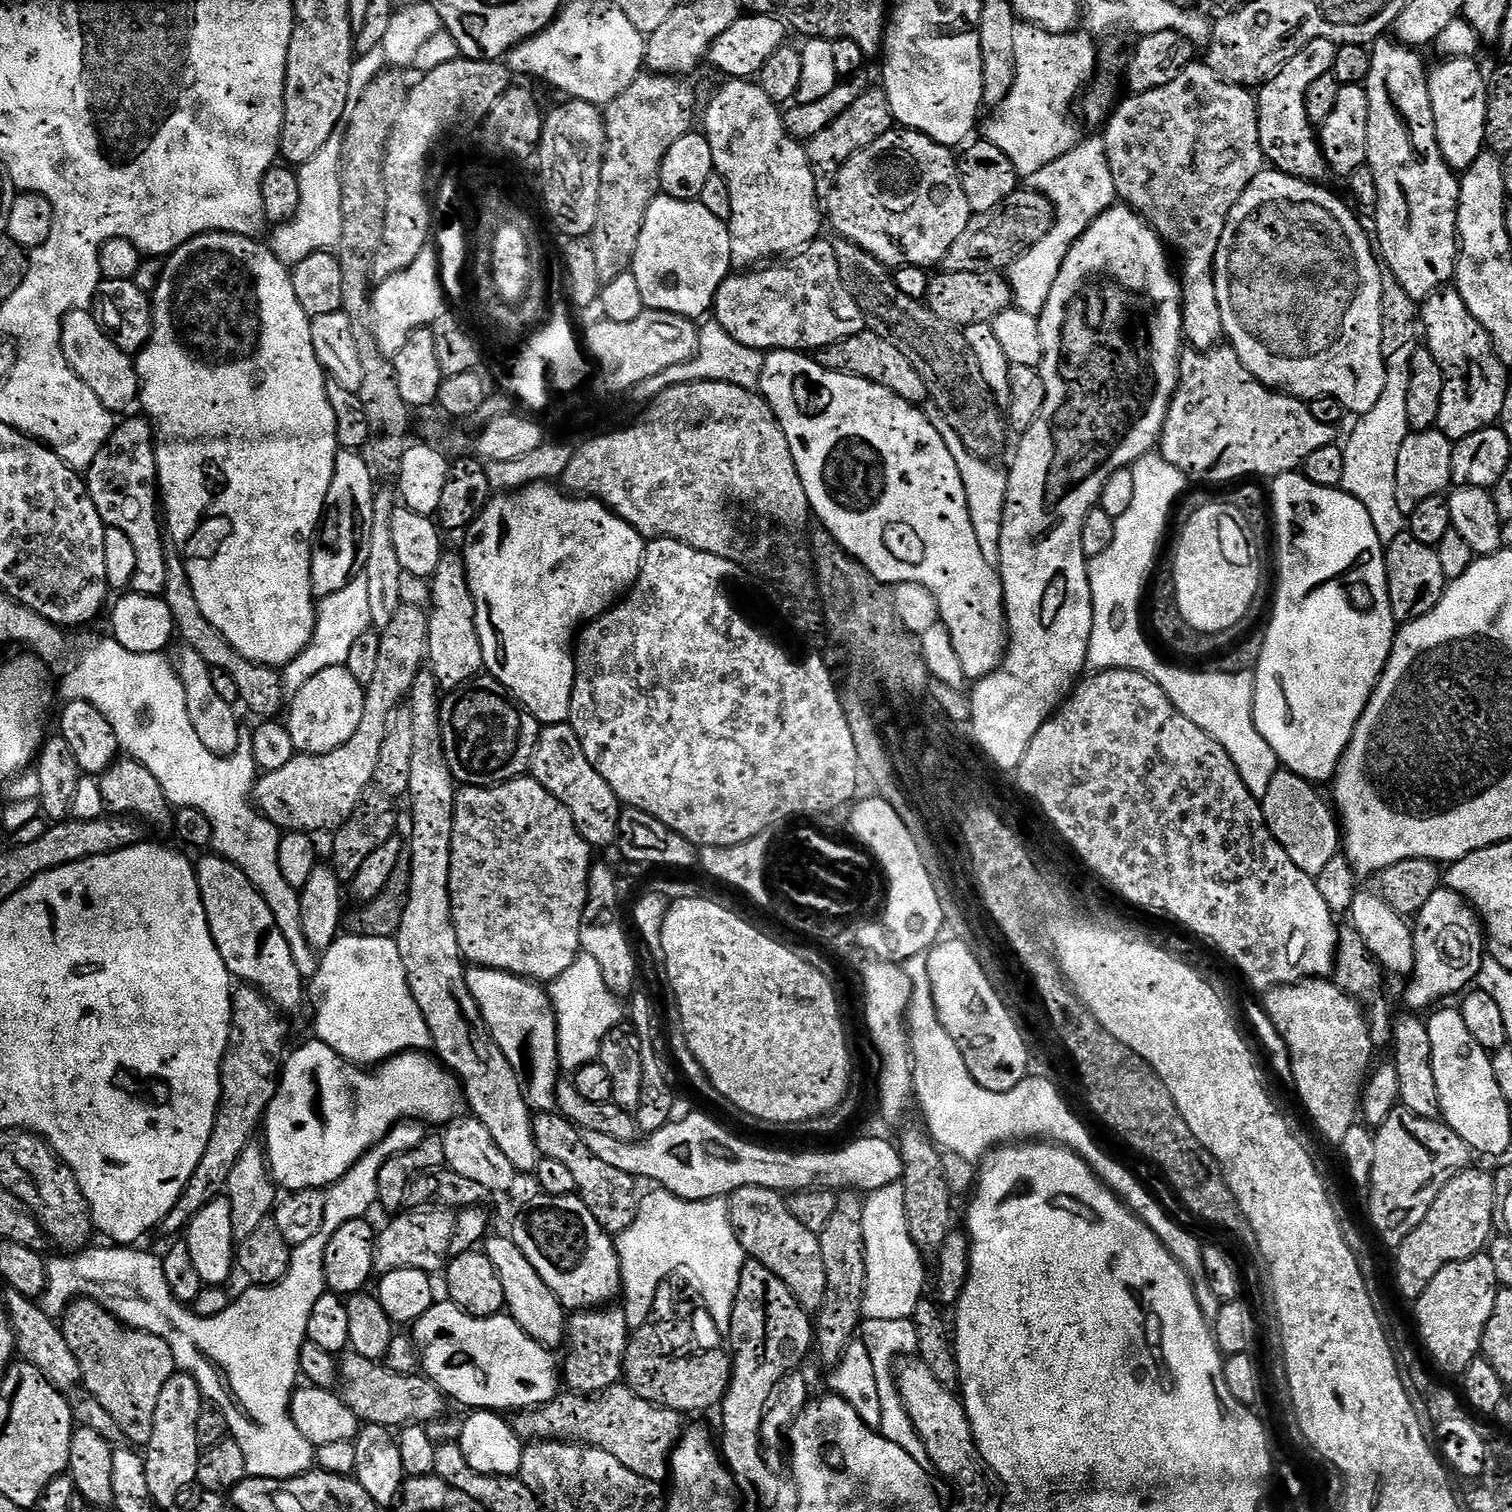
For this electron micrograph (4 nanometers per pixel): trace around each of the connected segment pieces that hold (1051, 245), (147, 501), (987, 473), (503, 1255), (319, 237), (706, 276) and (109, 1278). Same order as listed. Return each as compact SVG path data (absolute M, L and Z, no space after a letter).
M1097 134L1089 140L1081 139L1075 148L1062 154L1062 158L1054 158L1054 162L1050 162L1050 166L1042 166L1038 174L1027 176L1026 184L1031 191L1040 193L1050 201L1054 219L1046 238L1042 238L1042 242L1038 242L1025 256L1019 256L1012 263L1012 267L1007 269L1006 279L1012 286L1015 307L1021 312L1039 317L1040 311L1047 306L1048 299L1054 293L1060 267L1074 242L1107 208L1117 203L1103 135Z
M144 418L128 420L125 424L123 421L87 468L86 483L90 498L105 525L122 530L122 534L130 538L130 546L134 546L136 573L130 585L131 591L138 596L163 597L164 587L168 584L168 560L164 557L164 544L160 541L162 520L158 515L153 425Z
M930 404L924 410L927 420L943 436L947 449L954 457L955 465L958 466L962 477L962 484L966 489L967 508L970 510L970 520L974 526L974 532L978 537L978 544L982 549L983 557L992 565L999 565L1000 562L1000 544L1001 544L1001 526L1004 521L1005 502L1008 497L1008 478L1007 473L1001 469L994 468L994 464L989 461L978 459L976 456L966 450L961 436L946 424L944 415Z
M489 1235L487 1244L486 1255L498 1270L498 1278L502 1282L507 1315L516 1320L530 1338L534 1338L545 1348L556 1350L559 1344L561 1347L566 1340L569 1317L559 1298L552 1293L550 1286L546 1286L546 1282L542 1282L538 1270L530 1266L526 1254L522 1254L520 1247L507 1235Z
M379 48L359 55L351 66L349 93L345 117L340 119L325 146L312 158L307 166L308 184L306 180L306 198L301 199L299 209L291 220L275 229L270 247L272 253L284 264L294 266L315 252L333 251L340 245L344 215L342 214L342 186L340 180L341 161L344 155L345 131L348 129L347 116L354 112L358 101L366 92L366 87L385 71L387 60Z
M658 194L654 198L654 202L650 202L650 210L646 210L646 222L642 222L642 234L638 238L638 250L632 259L631 274L638 282L638 286L644 295L645 309L654 312L669 312L675 316L686 316L689 318L697 318L696 316L704 316L713 311L716 303L716 295L722 286L722 282L727 280L733 271L732 262L732 232L728 229L727 223L719 220L704 206L700 200L675 200L669 196Z
M405 1122L396 1125L383 1140L379 1141L355 1166L335 1184L324 1192L324 1225L310 1242L302 1242L292 1248L290 1266L283 1280L271 1286L248 1286L240 1297L233 1299L222 1314L214 1318L203 1319L195 1311L187 1308L170 1290L166 1281L163 1259L139 1248L130 1246L107 1246L108 1248L91 1247L74 1257L57 1256L47 1261L47 1290L40 1300L44 1313L52 1318L61 1317L69 1306L78 1299L94 1299L116 1320L125 1327L136 1331L148 1332L162 1338L170 1346L177 1371L183 1375L195 1378L204 1394L205 1401L221 1408L228 1418L231 1431L240 1441L246 1454L246 1466L249 1476L287 1480L300 1476L311 1469L315 1461L315 1445L309 1443L306 1437L294 1426L290 1405L292 1394L298 1387L300 1375L300 1348L308 1340L310 1326L310 1310L314 1310L314 1302L326 1295L324 1282L324 1259L326 1246L330 1238L346 1222L363 1220L368 1211L377 1207L378 1172L390 1158L402 1155L411 1148L417 1148L426 1135L425 1129L416 1122Z

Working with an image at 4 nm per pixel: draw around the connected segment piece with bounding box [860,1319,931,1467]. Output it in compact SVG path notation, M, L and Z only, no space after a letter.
M865 1319L860 1326L860 1340L866 1346L876 1372L878 1397L880 1397L880 1406L882 1406L882 1422L880 1424L881 1435L884 1435L888 1440L894 1442L895 1445L906 1450L920 1465L927 1467L931 1463L929 1452L926 1450L924 1442L917 1434L916 1427L913 1426L913 1420L905 1409L904 1400L901 1398L899 1389L896 1386L896 1374L894 1371L894 1365L899 1359L911 1357L918 1352L918 1334L915 1321L913 1319Z

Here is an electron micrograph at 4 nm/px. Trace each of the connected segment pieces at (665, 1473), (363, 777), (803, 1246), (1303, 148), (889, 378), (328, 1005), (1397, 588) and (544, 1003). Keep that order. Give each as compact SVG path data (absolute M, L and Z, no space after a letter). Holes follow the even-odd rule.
M621 1382L591 1398L579 1394L557 1395L555 1400L541 1408L530 1408L519 1413L511 1426L525 1442L558 1440L579 1442L590 1448L601 1448L606 1454L614 1454L626 1470L634 1470L647 1480L664 1482L670 1476L672 1449L679 1444L685 1431L681 1413L664 1408L660 1404L646 1402Z
M397 611L395 618L390 622L390 626L386 626L379 633L380 649L376 652L376 673L373 674L372 681L367 681L362 722L358 726L358 730L354 730L354 738L350 738L350 742L346 742L346 746L338 746L338 750L334 750L328 756L297 754L292 757L290 762L286 762L286 766L282 766L282 770L265 772L257 779L251 795L254 807L261 816L264 816L277 828L287 830L292 834L335 833L351 819L352 813L365 799L366 794L364 794L364 791L368 787L370 789L373 787L378 768L378 753L382 751L382 742L386 738L390 721L393 719L392 711L403 700L405 703L406 697L411 693L414 682L418 678L418 674L425 667L426 657L429 655L429 617L425 614L425 611L404 611Z
M769 1188L738 1189L730 1197L730 1211L732 1227L747 1255L778 1274L805 1312L819 1313L824 1307L828 1290L819 1235L806 1230L806 1226L802 1226L802 1222L790 1214L785 1197Z
M1315 40L1302 46L1302 50L1259 89L1257 114L1261 150L1265 161L1269 165L1272 163L1276 172L1285 172L1298 180L1323 181L1326 173L1324 153L1320 151L1317 129L1306 114L1306 90L1310 90L1318 78L1331 73L1337 47L1332 40Z
M865 330L828 348L821 348L815 353L814 359L826 370L841 372L845 378L866 380L869 385L886 386L893 394L911 404L920 406L929 399L928 384L922 378L922 374L918 374L910 358L906 358L902 350L898 350L898 346L879 331Z
M340 934L335 942L326 950L322 952L319 957L320 965L316 968L316 973L313 974L312 980L310 976L310 1004L316 1007L316 1032L315 1035L323 1042L326 1046L330 1046L335 1050L336 1053L343 1060L351 1061L351 1063L357 1066L376 1066L381 1063L381 1061L386 1061L392 1059L394 1052L392 1048L395 1044L400 1045L405 1052L424 1052L426 1046L420 1040L425 1040L425 1042L431 1041L432 1035L428 1029L428 1023L426 1018L422 1014L422 1010L418 1006L418 1002L414 998L414 994L410 990L408 985L408 979L406 978L406 966L402 966L402 954L398 954L398 946L396 945L395 939L393 937L384 938L370 938L356 936L353 934ZM360 1048L384 1048L380 1052L380 1056L376 1052L360 1052Z
M1406 530L1394 538L1394 542L1386 545L1384 560L1388 563L1388 593L1397 625L1408 624L1411 620L1430 614L1430 610L1438 606L1446 587L1439 551L1433 545L1418 542Z
M472 966L467 969L468 989L476 1005L480 1007L480 1017L488 1027L493 1042L506 1054L510 1066L526 1077L526 1095L529 1105L537 1113L551 1113L556 1108L556 1082L562 1069L556 1042L556 1014L552 1008L552 997L543 992L535 980L525 980L523 976L511 976L508 972L499 972L493 968Z

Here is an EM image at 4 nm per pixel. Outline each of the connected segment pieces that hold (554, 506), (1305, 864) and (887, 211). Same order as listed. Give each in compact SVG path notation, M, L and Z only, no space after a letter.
M541 482L519 492L493 495L479 518L466 529L468 537L462 551L471 590L488 603L488 616L500 639L504 673L499 673L498 679L544 726L568 720L576 681L574 641L582 626L603 616L636 583L646 547L645 537L599 500L573 498L552 487L556 486Z
M1279 769L1270 782L1264 797L1261 797L1261 808L1264 821L1283 849L1300 870L1311 876L1317 876L1326 867L1330 859L1339 853L1342 834L1335 811L1324 802L1316 792L1311 781L1304 780L1288 769Z
M890 130L882 138L878 138L870 146L866 146L858 154L854 154L844 165L842 165L835 173L836 185L828 192L828 204L826 200L826 220L832 223L834 231L840 235L847 243L857 244L863 252L869 252L871 256L880 264L887 266L889 269L898 268L922 268L931 269L931 264L939 265L943 261L944 255L950 250L950 246L954 246L954 242L958 242L962 230L966 230L966 226L974 215L970 202L966 198L966 194L960 185L960 169L958 167L957 157L952 156L953 149L946 144L936 144L929 136L924 136L921 132L911 130Z

